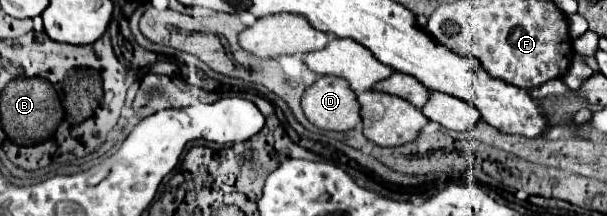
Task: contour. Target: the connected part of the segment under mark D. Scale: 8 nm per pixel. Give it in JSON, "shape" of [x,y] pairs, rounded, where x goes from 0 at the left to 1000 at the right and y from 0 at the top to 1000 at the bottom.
{"shape":[[[524,356],[524,375],[501,421],[498,505],[504,551],[524,597],[580,597],[593,560],[593,477],[570,366],[560,356]]]}

